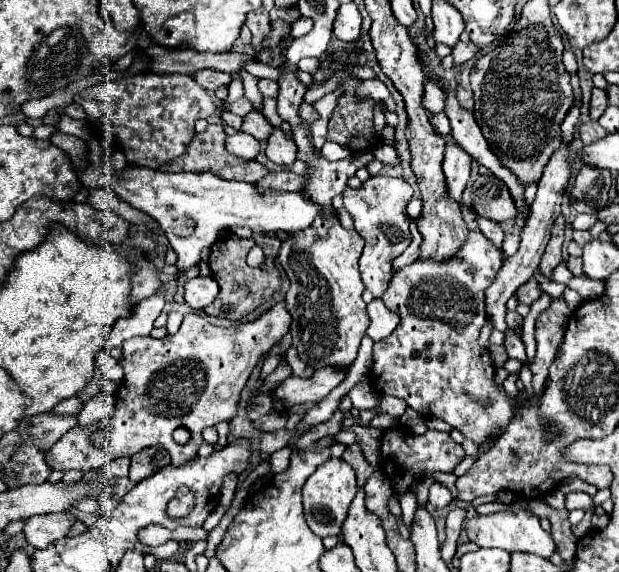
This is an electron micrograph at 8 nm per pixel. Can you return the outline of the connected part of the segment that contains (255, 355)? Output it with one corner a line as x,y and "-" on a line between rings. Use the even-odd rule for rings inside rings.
280,302
258,320
240,326
214,326
198,312
190,312
184,316
180,330
172,336
138,336
126,340
122,346
126,376
116,394
114,416
106,422
108,444
100,448
92,442
92,430
74,428
50,448
46,454
48,466
52,470
104,468
118,456
132,456
154,444
170,452
172,464
192,460
202,444
202,430
236,416
240,392
252,370
288,330
290,314
-
178,426
192,432
192,440
184,446
176,444
172,438

